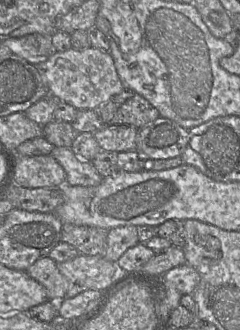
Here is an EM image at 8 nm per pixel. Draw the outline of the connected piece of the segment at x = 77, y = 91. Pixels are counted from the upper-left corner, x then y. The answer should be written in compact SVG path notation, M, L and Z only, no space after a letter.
M91 46L86 49L71 48L64 52L54 52L45 62L37 64L36 68L47 85L49 95L77 110L97 111L124 89L110 53Z

